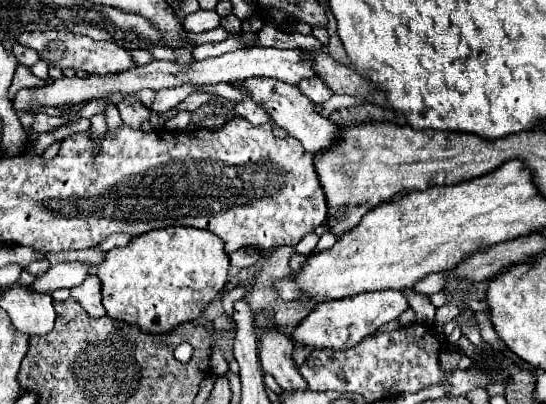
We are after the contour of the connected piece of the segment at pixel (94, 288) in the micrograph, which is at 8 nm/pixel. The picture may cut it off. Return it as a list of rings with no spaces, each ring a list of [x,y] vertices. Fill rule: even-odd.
[[[95,274],[87,276],[83,284],[71,288],[71,296],[85,308],[91,318],[105,316],[105,308],[101,304],[101,284]]]

